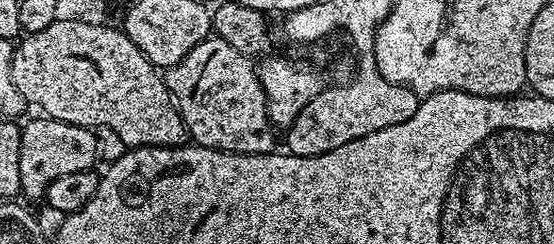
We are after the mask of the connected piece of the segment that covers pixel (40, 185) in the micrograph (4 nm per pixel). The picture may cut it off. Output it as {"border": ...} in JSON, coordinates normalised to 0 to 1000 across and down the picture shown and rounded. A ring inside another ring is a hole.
{"border":[[[63,480],[70,484],[45,516],[38,557],[38,795],[40,807],[76,816],[96,738],[166,693],[179,631],[179,582],[171,570],[170,529],[101,484]]]}

